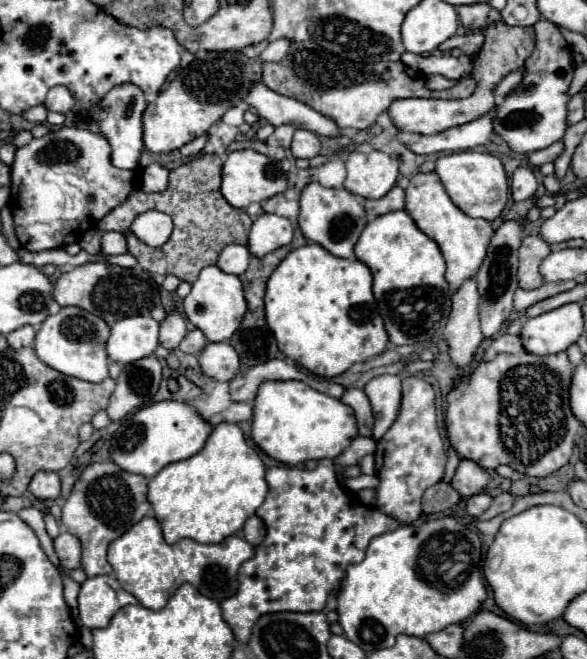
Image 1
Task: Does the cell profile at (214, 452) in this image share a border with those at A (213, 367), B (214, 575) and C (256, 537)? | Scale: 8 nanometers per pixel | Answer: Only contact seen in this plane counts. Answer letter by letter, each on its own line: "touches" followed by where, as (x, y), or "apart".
A: apart
B: touches (187, 537)
C: touches (245, 520)

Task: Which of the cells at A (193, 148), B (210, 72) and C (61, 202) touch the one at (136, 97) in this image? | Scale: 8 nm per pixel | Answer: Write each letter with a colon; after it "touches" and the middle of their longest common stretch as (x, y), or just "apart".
A: apart
B: touches (141, 124)
C: touches (110, 155)

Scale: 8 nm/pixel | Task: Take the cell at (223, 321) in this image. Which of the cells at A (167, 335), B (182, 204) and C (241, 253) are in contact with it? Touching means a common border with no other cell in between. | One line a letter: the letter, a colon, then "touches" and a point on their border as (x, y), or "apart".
A: touches (183, 313)
B: touches (201, 270)
C: touches (225, 271)

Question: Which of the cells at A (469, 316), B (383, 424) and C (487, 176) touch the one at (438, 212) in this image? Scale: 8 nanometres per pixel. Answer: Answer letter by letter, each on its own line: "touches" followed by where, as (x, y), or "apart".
A: touches (461, 284)
B: apart
C: touches (457, 205)

